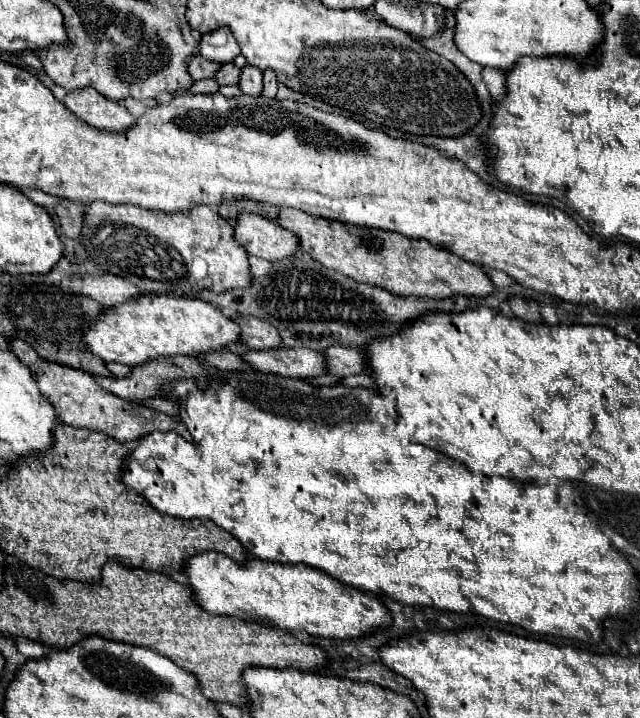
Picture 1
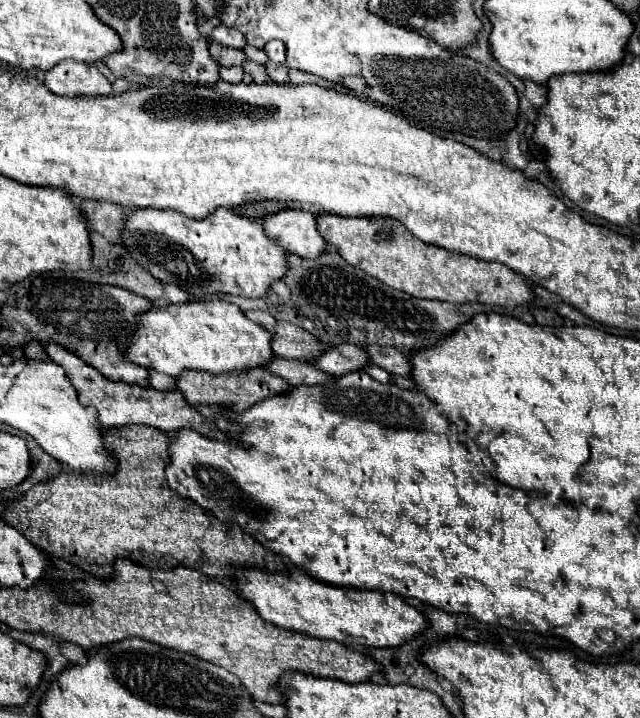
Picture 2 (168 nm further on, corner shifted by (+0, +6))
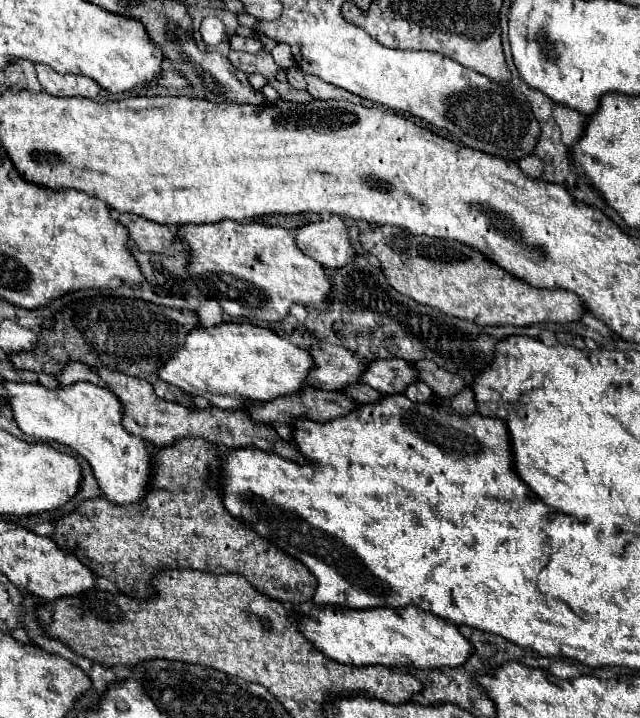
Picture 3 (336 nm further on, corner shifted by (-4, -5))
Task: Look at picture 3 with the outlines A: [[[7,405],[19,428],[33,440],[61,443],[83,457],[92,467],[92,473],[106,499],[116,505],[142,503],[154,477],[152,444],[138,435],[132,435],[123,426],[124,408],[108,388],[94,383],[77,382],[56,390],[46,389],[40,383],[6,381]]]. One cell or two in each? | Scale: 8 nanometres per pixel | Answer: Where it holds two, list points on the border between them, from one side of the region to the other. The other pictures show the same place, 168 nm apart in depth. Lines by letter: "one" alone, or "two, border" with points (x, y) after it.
A: one

